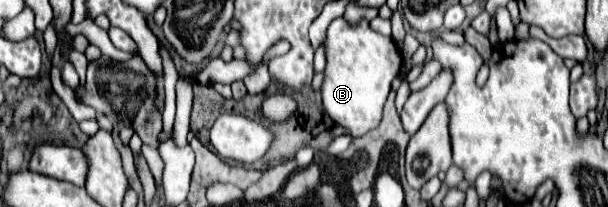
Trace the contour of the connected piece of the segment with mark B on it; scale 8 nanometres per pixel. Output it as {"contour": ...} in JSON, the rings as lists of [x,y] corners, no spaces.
{"contour":[[[338,17],[328,25],[322,45],[326,49],[326,69],[320,87],[324,113],[334,123],[350,129],[354,137],[360,137],[378,127],[382,119],[382,109],[390,93],[390,83],[400,73],[402,65],[398,47],[394,45],[392,37],[384,37],[372,31],[368,21],[350,25],[344,17]]]}

